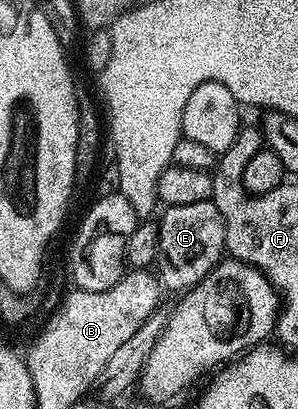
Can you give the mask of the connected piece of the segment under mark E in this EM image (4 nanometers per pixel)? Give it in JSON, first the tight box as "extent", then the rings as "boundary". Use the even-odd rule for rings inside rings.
{"extent":[156,200,226,295],"boundary":[[[213,200],[167,205],[161,213],[156,221],[158,226],[156,276],[163,290],[171,289],[178,295],[200,284],[205,277],[210,276],[219,261],[223,260],[226,253],[224,219],[214,206]]]}

